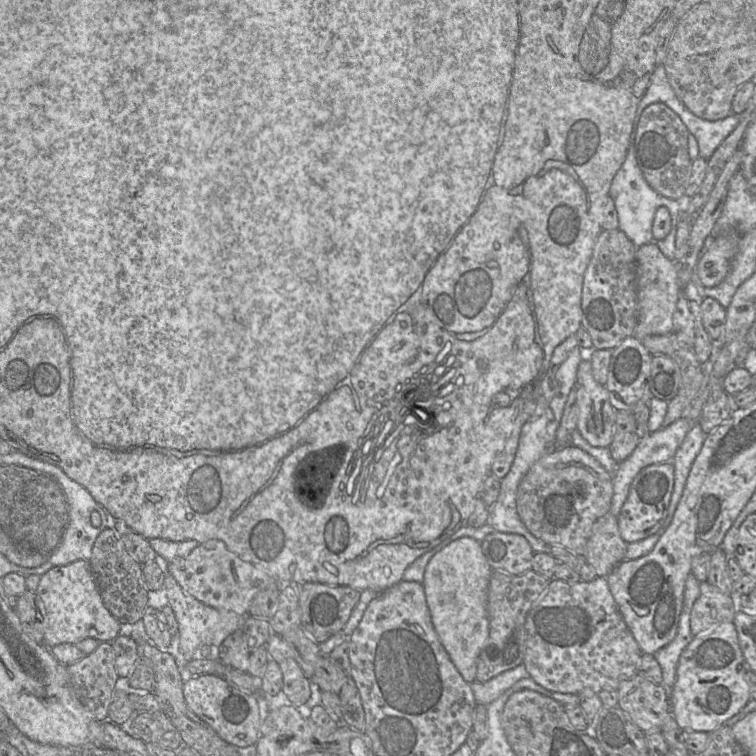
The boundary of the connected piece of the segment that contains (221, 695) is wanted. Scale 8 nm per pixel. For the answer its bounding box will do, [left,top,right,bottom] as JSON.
[183,675,260,748]

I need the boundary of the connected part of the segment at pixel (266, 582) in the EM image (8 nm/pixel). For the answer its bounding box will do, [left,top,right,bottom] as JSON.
[163,540,279,616]

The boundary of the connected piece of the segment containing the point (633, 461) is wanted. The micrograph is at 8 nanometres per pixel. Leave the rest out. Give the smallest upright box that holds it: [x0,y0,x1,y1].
[609,418,694,517]

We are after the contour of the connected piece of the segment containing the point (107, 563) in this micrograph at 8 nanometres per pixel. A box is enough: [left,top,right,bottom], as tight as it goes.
[89,528,147,625]

